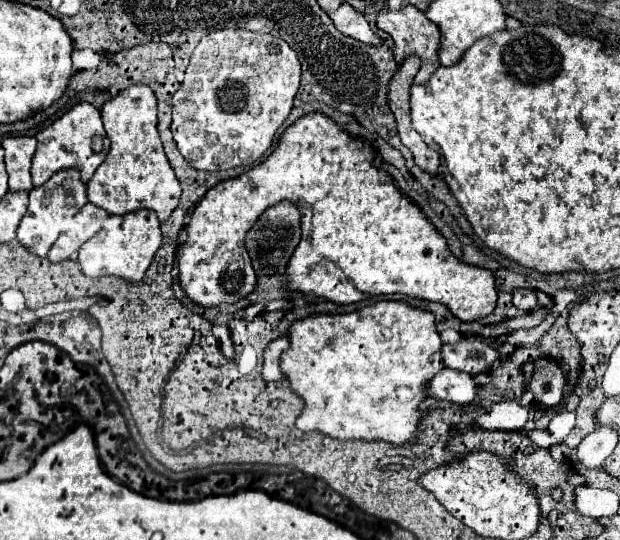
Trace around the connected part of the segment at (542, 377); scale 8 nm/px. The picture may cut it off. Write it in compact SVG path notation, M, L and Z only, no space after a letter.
M538 359L536 373L530 381L534 401L546 407L554 407L562 399L564 387L566 387L566 377L560 365L552 359Z

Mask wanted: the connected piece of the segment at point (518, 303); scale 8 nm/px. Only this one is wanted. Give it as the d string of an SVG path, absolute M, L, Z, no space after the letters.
M516 289L514 307L520 311L532 311L536 307L536 293L532 289Z

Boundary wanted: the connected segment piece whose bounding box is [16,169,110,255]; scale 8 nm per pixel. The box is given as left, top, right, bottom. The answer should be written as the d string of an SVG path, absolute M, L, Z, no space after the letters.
M62 169L56 177L30 191L30 205L18 225L18 241L36 255L46 255L57 239L82 243L91 239L106 225L110 214L95 206L86 197L86 185L80 181L78 169Z

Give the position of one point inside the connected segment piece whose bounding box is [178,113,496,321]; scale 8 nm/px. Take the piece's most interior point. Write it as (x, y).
(361, 236)

